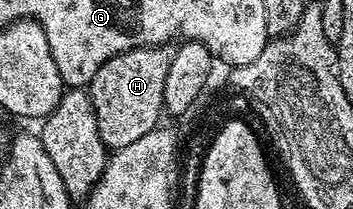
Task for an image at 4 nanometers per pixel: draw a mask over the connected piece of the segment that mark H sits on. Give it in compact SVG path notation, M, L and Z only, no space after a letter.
M168 45L140 46L111 56L111 60L104 62L99 72L95 72L95 76L89 81L87 93L93 105L97 131L110 151L127 148L127 144L135 144L135 140L147 136L147 132L158 129L160 122L157 121L163 118L163 83L167 80L172 59L173 50Z

